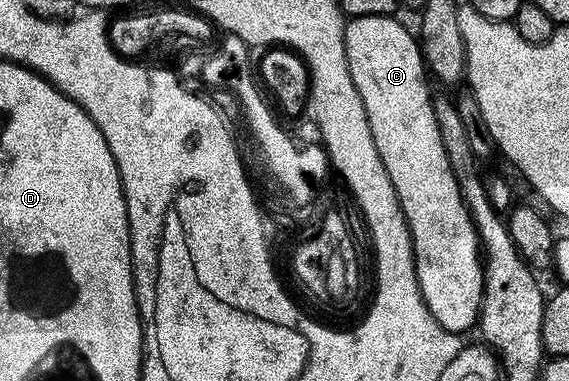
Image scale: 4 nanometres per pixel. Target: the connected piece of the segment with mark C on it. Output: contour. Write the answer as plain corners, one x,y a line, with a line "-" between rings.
367,16
366,18
351,18
344,26
344,41
346,42
346,62
350,66
350,78
354,78
354,86
362,98
362,106
366,106
366,118
370,122
370,134
374,138
374,146
378,146
378,154
382,158
382,166
386,166
386,174
390,174
390,182
394,182
394,190
400,199
400,209
408,223
410,238
412,239
412,253
416,259
416,277
422,298
434,314
434,318
446,330
457,334
464,334
468,327
477,323
480,315
480,303
484,300
484,266
482,263
482,249
476,238
476,228
472,225
472,218
468,215
468,208
460,196
460,187
450,170
450,162
446,158
446,150
442,150
442,134
438,134
438,122
434,118
434,92
428,89
430,76
424,66
424,55
420,53
420,46
415,35
412,36
399,24
399,19
391,16

